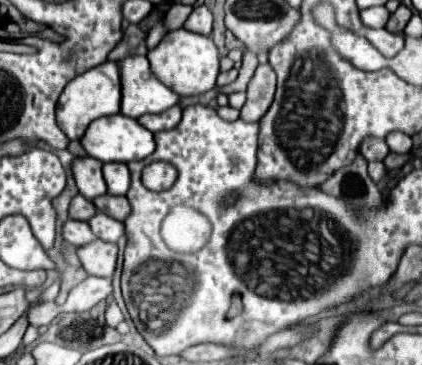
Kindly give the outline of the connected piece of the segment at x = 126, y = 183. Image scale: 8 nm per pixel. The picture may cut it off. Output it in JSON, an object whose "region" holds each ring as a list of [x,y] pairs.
{"region":[[[104,164],[104,180],[110,194],[122,196],[130,188],[130,170],[126,164]]]}

